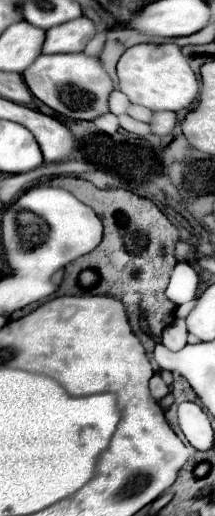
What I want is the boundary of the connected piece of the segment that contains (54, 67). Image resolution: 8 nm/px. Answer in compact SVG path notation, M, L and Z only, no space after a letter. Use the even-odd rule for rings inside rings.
M41 54L25 72L29 90L55 112L73 120L95 120L109 112L109 96L113 82L99 58L79 54Z

